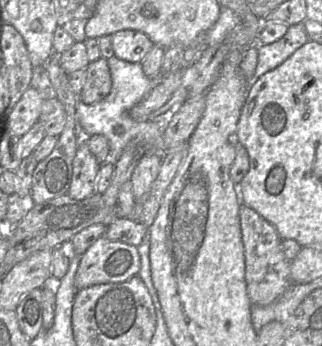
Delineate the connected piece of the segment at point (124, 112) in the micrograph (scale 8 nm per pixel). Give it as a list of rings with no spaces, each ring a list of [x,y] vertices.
[[[115,55],[107,59],[108,66],[110,69],[112,88],[110,93],[100,102],[95,104],[85,104],[78,96],[75,114],[76,120],[78,121],[83,135],[85,137],[90,137],[93,135],[103,135],[109,141],[110,156],[109,161],[116,163],[120,158],[122,152],[128,144],[137,144],[140,147],[140,157],[146,153],[153,152],[162,155],[165,151],[163,148],[163,134],[166,125],[167,117],[164,118],[151,118],[146,121],[135,121],[130,116],[130,110],[142,101],[147,94],[161,81],[161,70],[160,75],[156,78],[147,77],[142,69],[141,63],[128,62],[117,58]]]

